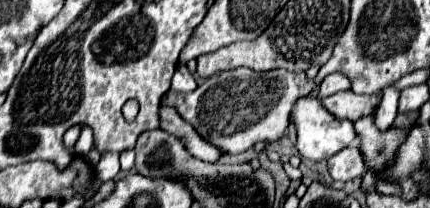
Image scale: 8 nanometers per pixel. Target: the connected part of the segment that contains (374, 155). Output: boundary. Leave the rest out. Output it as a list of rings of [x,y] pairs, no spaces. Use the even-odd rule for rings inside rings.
[[[373,114],[359,118],[355,122],[355,128],[357,128],[361,150],[365,154],[365,164],[367,168],[377,172],[381,172],[387,166],[387,162],[391,162],[395,150],[405,140],[405,134],[401,134],[401,130],[379,132],[373,124]]]

